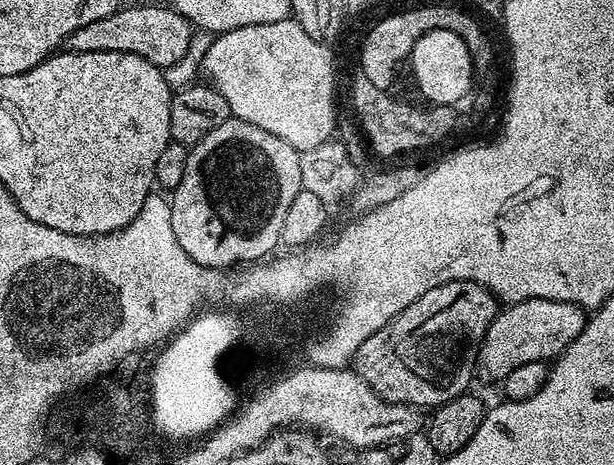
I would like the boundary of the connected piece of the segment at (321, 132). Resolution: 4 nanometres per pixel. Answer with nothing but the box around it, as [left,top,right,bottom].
[205,18,339,152]

